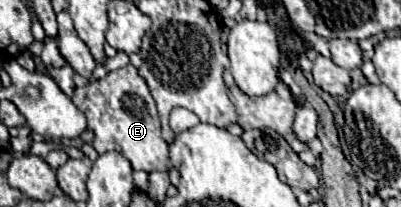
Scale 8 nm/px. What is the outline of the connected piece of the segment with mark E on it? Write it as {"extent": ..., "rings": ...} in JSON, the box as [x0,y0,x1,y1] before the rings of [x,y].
{"extent":[73,65,169,171],"rings":[[[133,65],[111,71],[97,81],[81,81],[75,87],[73,103],[87,115],[87,129],[95,135],[91,145],[99,155],[115,149],[131,161],[135,171],[165,171],[169,167],[169,149],[161,137],[155,101]]]}

